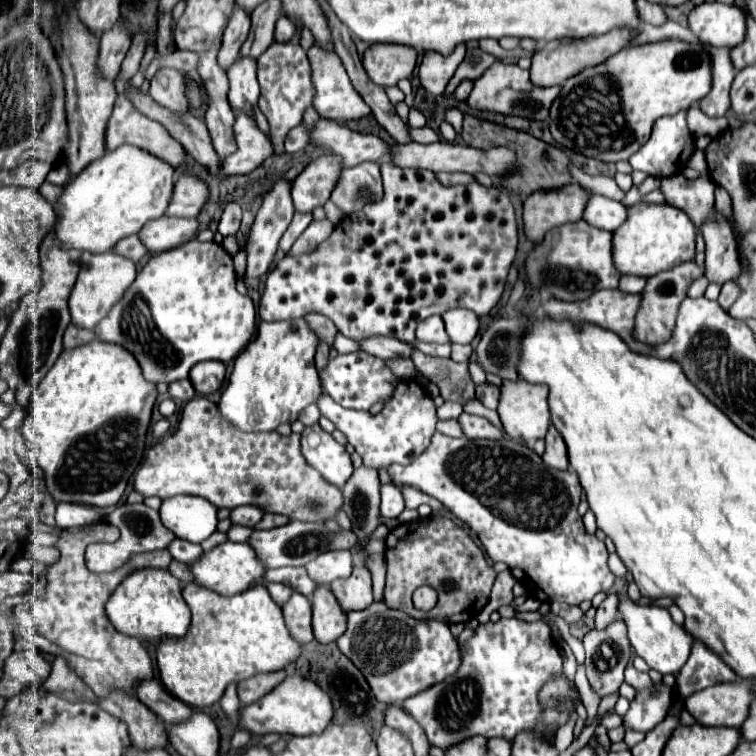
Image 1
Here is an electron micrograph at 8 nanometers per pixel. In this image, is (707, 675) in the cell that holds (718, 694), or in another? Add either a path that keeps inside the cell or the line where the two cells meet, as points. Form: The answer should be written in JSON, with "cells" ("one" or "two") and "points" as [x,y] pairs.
{"cells":"two","points":[[682,700],[684,698],[689,697],[689,695],[696,693],[697,691],[701,691],[701,689],[721,683],[732,683],[738,681],[738,678]]}

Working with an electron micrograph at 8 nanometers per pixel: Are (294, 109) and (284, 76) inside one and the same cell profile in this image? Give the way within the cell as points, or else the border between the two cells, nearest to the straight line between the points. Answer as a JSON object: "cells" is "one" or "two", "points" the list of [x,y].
{"cells":"one","points":[[292,115],[272,96]]}

